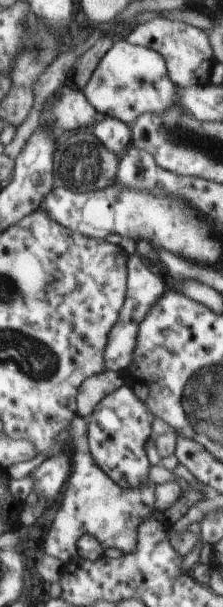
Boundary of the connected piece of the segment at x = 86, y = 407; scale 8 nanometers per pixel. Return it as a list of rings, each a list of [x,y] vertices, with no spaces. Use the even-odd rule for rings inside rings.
[[[106,370],[91,375],[82,381],[78,386],[78,395],[76,395],[76,407],[78,407],[78,416],[88,419],[96,404],[111,391],[125,385],[122,372]]]

